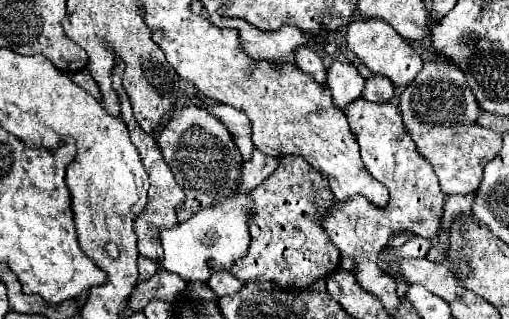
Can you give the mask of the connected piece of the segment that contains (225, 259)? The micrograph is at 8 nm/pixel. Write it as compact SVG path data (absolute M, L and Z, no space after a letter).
M235 195L215 203L213 207L201 209L189 221L177 223L175 227L165 227L159 233L163 245L163 257L159 267L177 273L185 281L207 283L211 273L221 269L231 269L231 265L245 257L249 247L249 215L253 213L253 201L249 195Z

